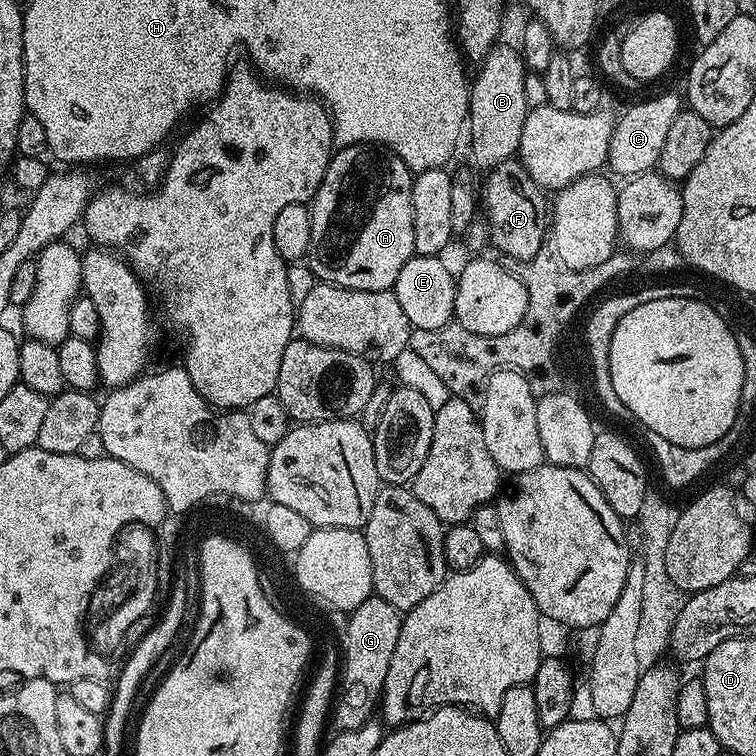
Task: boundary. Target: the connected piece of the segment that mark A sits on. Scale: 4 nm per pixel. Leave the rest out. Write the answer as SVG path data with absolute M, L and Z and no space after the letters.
M350 144L341 147L328 163L326 174L310 201L312 247L306 257L315 279L338 288L359 292L386 292L396 287L398 270L414 254L414 173L396 152L375 144Z

